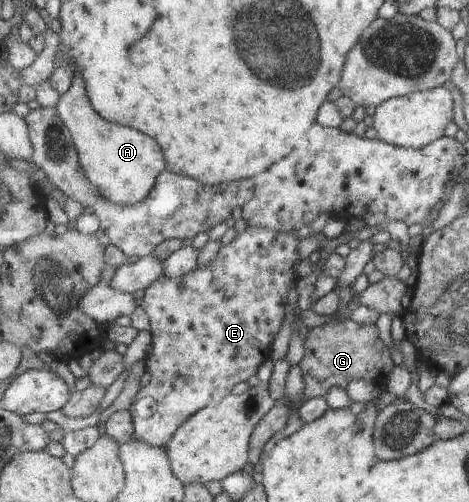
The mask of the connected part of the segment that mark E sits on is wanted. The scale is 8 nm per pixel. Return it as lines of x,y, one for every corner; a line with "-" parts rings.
248,225
248,228
238,234
231,243
222,247
218,258
212,264
204,268
198,268
193,273
187,274
182,278
172,279
162,277
146,290
142,306
151,318
150,331
153,334
153,350
146,361
147,368
152,374
152,380
149,385
140,391
140,394
136,397
134,406
130,410
135,420
136,438
150,443
152,446
166,448
176,436
181,426
184,426
195,414
198,414
205,408
218,406
224,398
231,394
230,392
234,392
234,386
238,386
240,382
248,382
256,374
259,374
264,361
268,360
271,355
272,343
274,342
274,338
276,338
276,334
280,334
280,330
284,326
284,321
286,320
286,308
284,306
288,302
288,294
292,290
292,282
296,280
297,285
299,280
299,277
296,277
296,270
294,270
294,262
299,260
297,250
299,242
296,234
293,232
275,231
264,227
252,227

